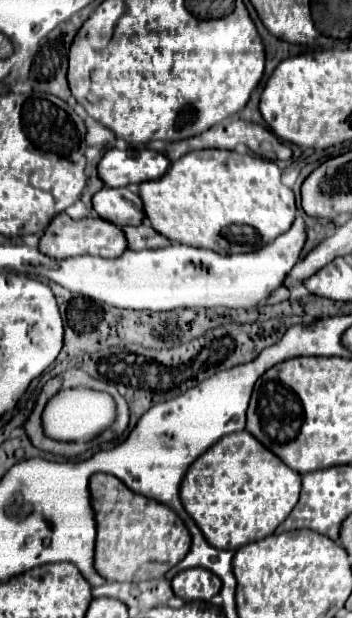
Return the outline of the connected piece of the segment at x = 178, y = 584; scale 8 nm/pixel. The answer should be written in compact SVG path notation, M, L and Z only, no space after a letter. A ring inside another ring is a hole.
M190 568L174 576L172 590L176 596L184 598L184 602L190 600L210 600L220 592L220 578L204 568Z

